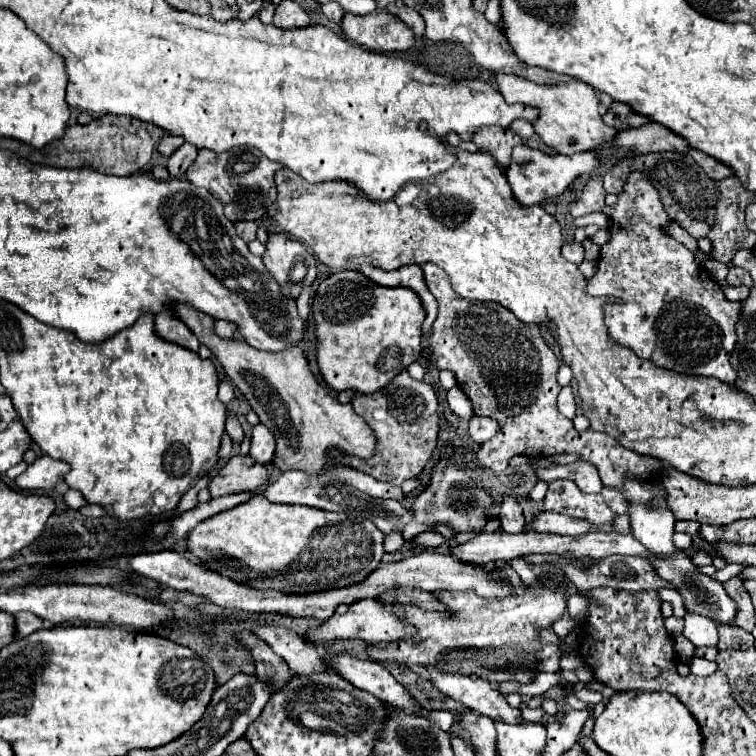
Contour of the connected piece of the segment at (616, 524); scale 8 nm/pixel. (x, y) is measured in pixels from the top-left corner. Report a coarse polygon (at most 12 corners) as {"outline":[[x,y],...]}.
{"outline":[[617,515],[608,533],[631,534],[627,515]]}

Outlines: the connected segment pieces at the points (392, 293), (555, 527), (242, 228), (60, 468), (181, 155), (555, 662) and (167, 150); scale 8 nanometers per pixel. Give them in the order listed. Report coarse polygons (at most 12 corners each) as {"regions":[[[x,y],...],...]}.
{"regions":[[[359,271],[319,283],[317,363],[375,393],[421,353],[413,289]],[[563,513],[537,515],[523,531],[575,537],[601,527]],[[235,223],[235,229],[243,241],[253,241],[257,223]],[[49,455],[35,461],[15,479],[23,491],[49,491],[69,465]],[[183,143],[167,161],[171,177],[183,177],[197,149]],[[545,645],[535,659],[539,671],[559,671],[559,647]],[[165,135],[157,151],[169,157],[179,145],[183,137]]]}

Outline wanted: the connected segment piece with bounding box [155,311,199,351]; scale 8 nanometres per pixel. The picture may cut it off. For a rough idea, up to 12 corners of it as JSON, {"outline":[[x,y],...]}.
{"outline":[[173,311],[155,317],[155,333],[189,351],[197,337]]}

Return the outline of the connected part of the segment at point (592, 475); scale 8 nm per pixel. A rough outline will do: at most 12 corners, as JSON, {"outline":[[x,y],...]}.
{"outline":[[575,461],[535,471],[541,481],[571,479],[583,493],[601,493],[597,469]]}

